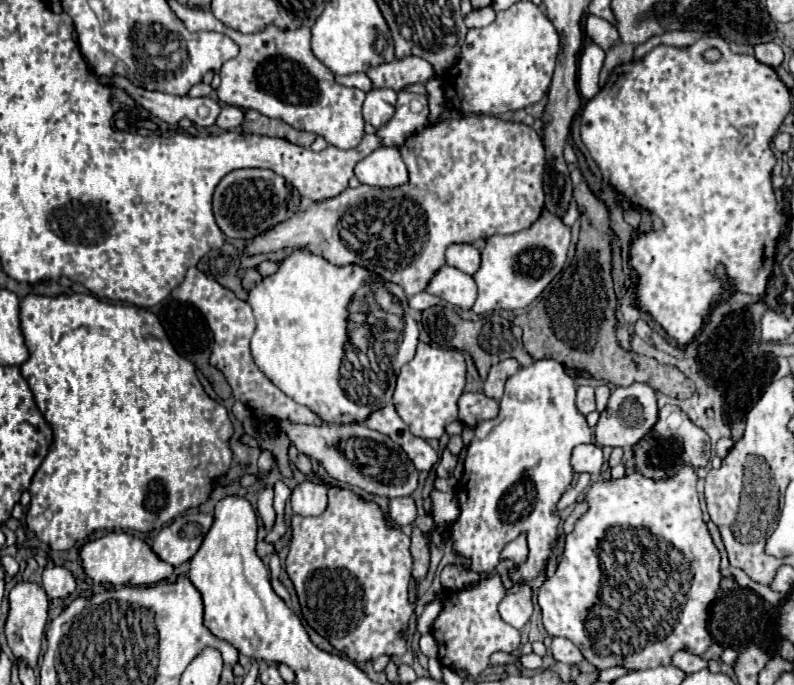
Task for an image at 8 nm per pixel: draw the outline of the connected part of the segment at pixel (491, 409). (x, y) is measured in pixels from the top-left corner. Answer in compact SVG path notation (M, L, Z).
M466 392L460 396L460 422L464 422L466 426L476 426L482 420L490 420L496 418L498 414L498 402L484 396L482 392Z

